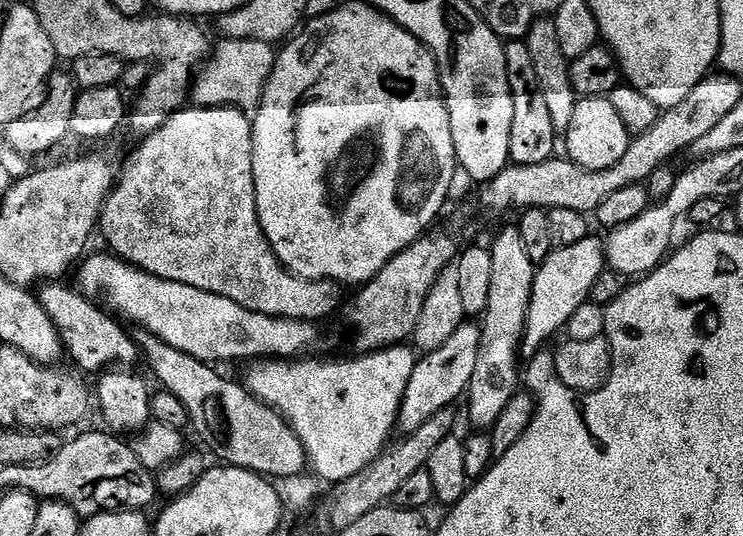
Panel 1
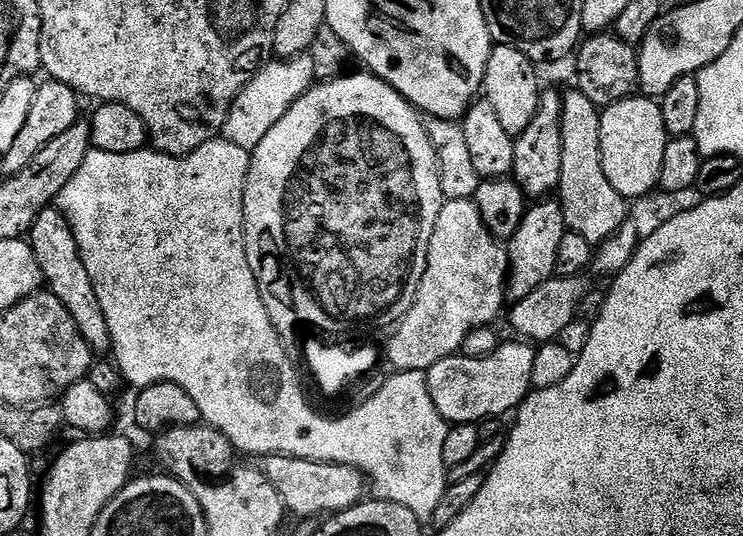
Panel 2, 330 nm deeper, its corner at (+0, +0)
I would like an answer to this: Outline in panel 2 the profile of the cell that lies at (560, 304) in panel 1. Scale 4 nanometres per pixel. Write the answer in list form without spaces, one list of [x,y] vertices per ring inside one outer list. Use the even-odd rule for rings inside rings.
[[[524,340],[505,341],[501,343],[498,350],[492,355],[488,355],[482,360],[476,360],[463,354],[447,356],[434,366],[428,368],[425,373],[427,378],[427,389],[430,398],[437,406],[438,412],[442,414],[449,424],[480,424],[485,420],[502,418],[503,415],[515,411],[527,395],[529,395],[534,368],[534,358],[536,357],[535,347]]]

